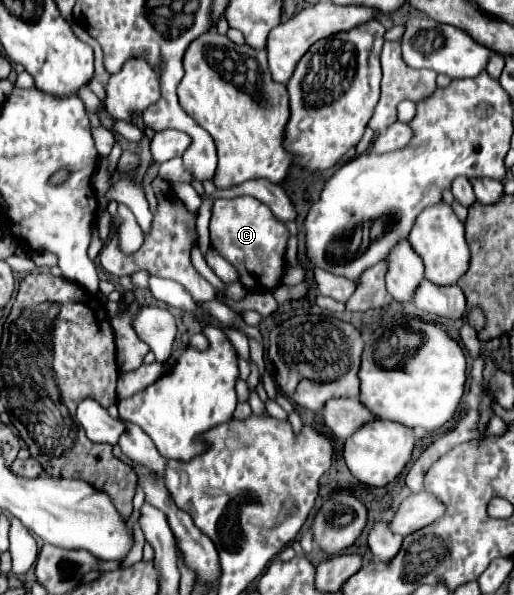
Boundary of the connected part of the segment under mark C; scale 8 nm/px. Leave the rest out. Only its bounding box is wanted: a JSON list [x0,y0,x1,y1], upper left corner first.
[209,195,289,293]

